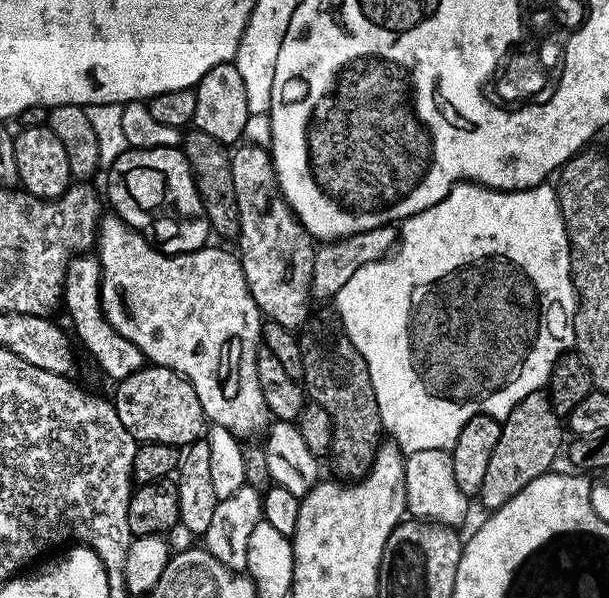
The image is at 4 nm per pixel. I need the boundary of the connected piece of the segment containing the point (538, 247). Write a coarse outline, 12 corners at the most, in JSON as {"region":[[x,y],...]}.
{"region":[[467,181],[334,296],[405,453],[576,342],[555,186]]}

